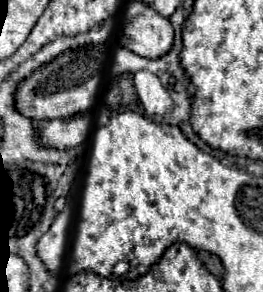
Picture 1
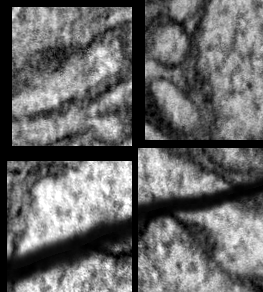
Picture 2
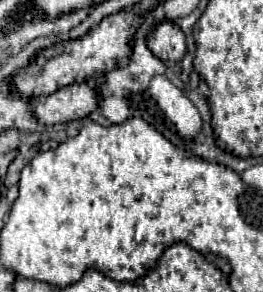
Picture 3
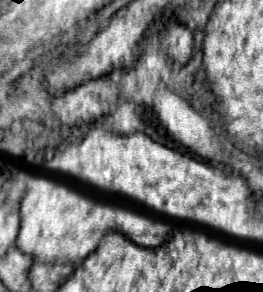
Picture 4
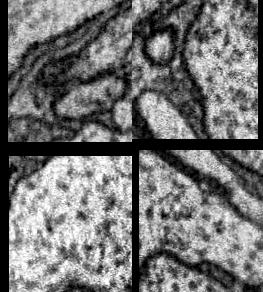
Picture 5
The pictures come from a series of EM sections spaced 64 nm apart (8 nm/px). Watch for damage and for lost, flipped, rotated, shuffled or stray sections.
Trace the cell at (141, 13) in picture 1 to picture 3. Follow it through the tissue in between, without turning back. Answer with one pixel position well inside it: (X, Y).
(168, 42)

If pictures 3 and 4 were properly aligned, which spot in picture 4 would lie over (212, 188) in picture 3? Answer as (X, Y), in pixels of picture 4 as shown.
(219, 191)

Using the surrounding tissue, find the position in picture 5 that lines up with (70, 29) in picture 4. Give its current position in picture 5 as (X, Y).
(61, 33)

